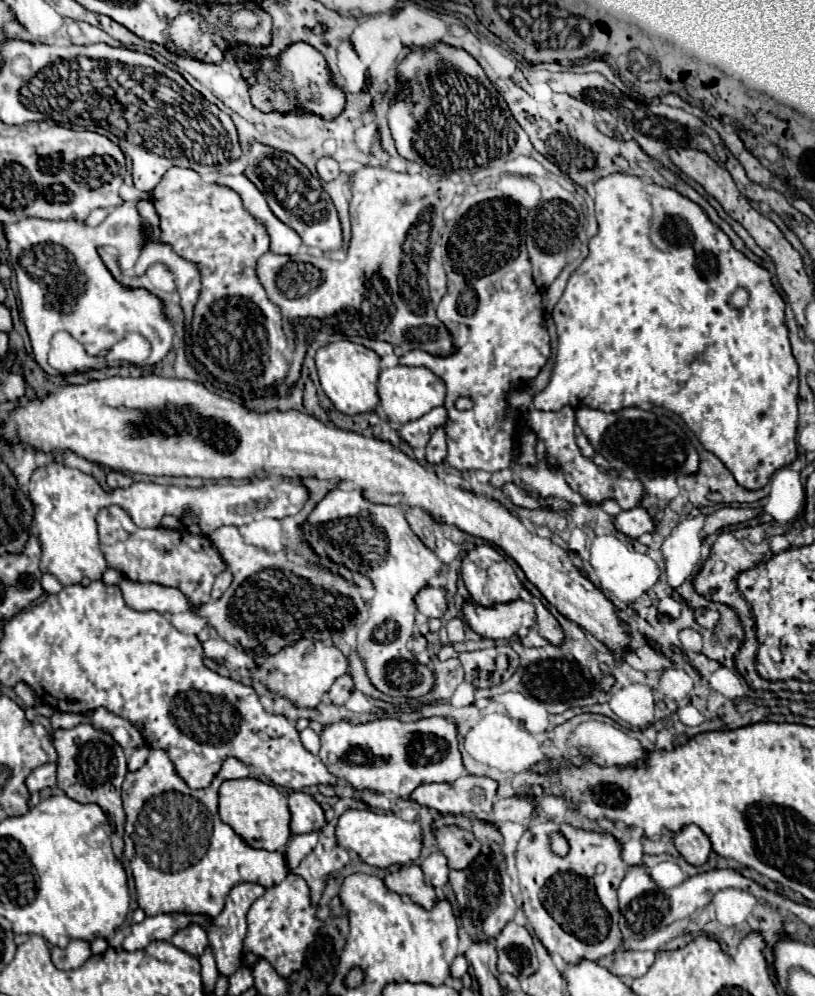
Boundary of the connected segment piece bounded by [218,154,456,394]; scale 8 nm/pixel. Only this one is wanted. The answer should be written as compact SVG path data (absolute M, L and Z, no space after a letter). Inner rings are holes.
M368 154L366 158L368 162L336 160L340 169L337 178L346 174L348 195L352 195L352 240L348 250L344 250L344 232L342 239L338 212L332 200L326 200L326 196L322 196L322 208L318 208L318 212L314 212L310 220L302 220L302 216L286 212L286 208L282 208L278 200L274 200L274 192L270 192L266 204L262 192L258 192L258 188L246 176L220 175L218 178L218 184L228 186L240 194L246 210L262 224L266 224L270 234L272 252L264 254L258 260L258 278L268 292L268 298L282 310L282 328L288 338L288 346L292 346L294 350L288 380L284 380L282 384L286 386L282 388L282 394L288 394L290 388L294 388L294 384L298 382L306 348L312 344L312 338L316 338L316 332L324 326L348 338L362 336L372 340L386 340L394 346L400 346L404 352L418 348L434 356L450 356L456 350L448 328L436 318L436 310L428 294L426 260L430 252L430 240L408 238L410 228L428 208L434 208L436 220L442 222L440 196L434 196L434 192L430 192L430 178L412 176L423 170L421 162L409 162L399 154L390 156L388 162L370 162ZM316 268L320 270L318 286Z

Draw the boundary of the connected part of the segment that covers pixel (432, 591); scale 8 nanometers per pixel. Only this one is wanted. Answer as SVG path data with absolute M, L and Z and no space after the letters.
M428 586L428 588L418 592L416 606L418 606L418 612L422 612L428 618L444 618L446 610L448 610L446 592L440 588Z

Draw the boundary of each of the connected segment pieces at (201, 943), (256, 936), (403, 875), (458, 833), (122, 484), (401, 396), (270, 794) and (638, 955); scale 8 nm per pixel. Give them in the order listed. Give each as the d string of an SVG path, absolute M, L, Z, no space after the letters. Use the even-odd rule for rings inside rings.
M192 922L192 924L188 924L186 928L178 930L178 932L170 938L170 942L172 942L174 946L178 946L180 950L184 950L184 952L196 956L196 958L198 958L198 956L204 952L204 948L208 946L206 932L204 932L204 928L200 928L196 922Z
M292 872L278 886L268 888L266 894L250 906L246 922L248 922L248 932L244 938L242 952L252 952L268 960L274 966L274 970L284 978L302 968L306 950L310 948L320 928L324 926L324 922L316 916L316 906L312 906L310 902L310 892L306 882ZM284 930L288 930L288 934L284 934Z
M402 866L398 872L388 874L384 878L386 886L398 894L406 894L414 904L432 910L434 904L438 902L438 894L434 886L428 886L424 882L420 866Z
M448 826L434 830L434 836L440 852L448 858L448 868L452 870L468 868L470 860L474 860L474 856L480 852L480 842L468 830Z
M110 472L110 474L106 476L106 482L108 482L108 486L114 490L114 488L126 488L126 486L130 486L130 484L132 484L132 478L124 476L122 472Z
M396 366L396 368L388 368L388 370L380 372L378 396L380 396L380 406L386 412L388 420L392 424L406 424L410 420L424 416L432 408L442 406L444 398L446 398L446 386L428 368Z
M240 778L240 780L226 780L220 786L220 818L234 828L238 836L250 848L262 848L262 850L276 850L284 852L292 832L290 832L290 808L288 800L282 792L278 792L276 786L254 780L254 778Z
M618 952L610 972L624 980L638 978L648 972L648 968L654 964L654 958L654 952Z

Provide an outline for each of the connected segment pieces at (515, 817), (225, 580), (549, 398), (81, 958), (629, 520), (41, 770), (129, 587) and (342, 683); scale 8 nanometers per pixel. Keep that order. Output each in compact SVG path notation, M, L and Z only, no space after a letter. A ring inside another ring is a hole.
M514 796L514 798L502 798L502 802L494 804L492 812L490 812L494 822L528 822L530 818L534 818L532 814L532 804L528 802L528 798L522 796Z
M224 570L224 572L220 572L220 574L216 576L216 580L214 580L212 598L220 598L220 596L222 596L222 594L228 590L230 582L232 582L232 572L230 572L230 570Z
M614 172L610 176L604 176L594 184L596 196L596 218L598 218L598 234L590 240L590 254L588 258L580 264L580 268L570 276L566 290L560 298L560 302L552 310L552 318L558 328L558 352L556 352L556 362L552 368L552 378L548 386L534 396L534 406L538 410L546 412L556 412L562 406L570 404L572 408L588 406L604 412L618 412L622 408L638 407L643 410L651 410L653 407L662 407L666 410L676 412L682 416L682 420L688 424L688 428L696 434L700 444L708 450L714 452L726 468L730 468L732 476L742 484L744 488L758 490L764 488L770 476L784 466L790 466L796 460L796 428L798 428L798 364L794 360L792 348L790 348L790 338L788 338L788 326L786 326L786 302L778 294L778 290L772 284L772 276L766 268L758 266L750 258L746 258L740 250L736 250L730 242L730 238L710 222L706 212L692 202L690 198L682 196L674 188L664 188L654 182L644 182L638 176ZM704 256L704 266L702 266L702 294L698 294L698 260ZM736 288L744 288L748 292L748 304L746 308L730 308L730 296L734 294Z
M72 940L66 948L52 948L52 962L60 970L80 968L90 956L90 944L84 940Z
M636 506L632 510L620 512L614 518L614 524L628 538L640 538L644 532L654 532L656 530L654 518L650 518L646 508L642 508L642 506Z
M44 764L34 768L34 772L30 772L30 776L26 778L26 786L28 792L38 792L46 786L54 786L56 784L56 764Z
M124 578L120 582L120 590L124 600L134 610L156 610L160 614L166 612L188 612L190 604L186 596L176 588L166 588L158 584L142 584Z
M344 674L344 676L340 676L340 678L332 684L328 696L330 696L330 700L332 700L334 704L342 706L342 704L346 704L346 700L350 698L352 690L354 690L354 682L352 682L350 674Z

